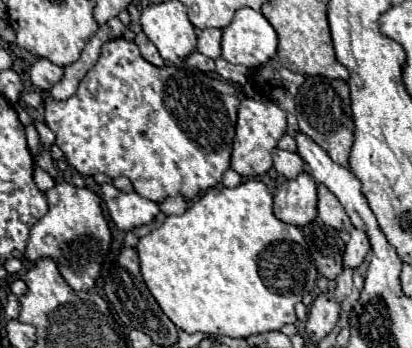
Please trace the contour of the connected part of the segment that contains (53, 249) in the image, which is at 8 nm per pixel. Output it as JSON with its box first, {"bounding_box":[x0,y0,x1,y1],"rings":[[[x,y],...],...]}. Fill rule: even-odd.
{"bounding_box":[26,181,112,291],"rings":[[[66,181],[56,183],[46,191],[48,213],[30,229],[30,243],[26,245],[26,259],[52,259],[74,291],[88,291],[94,287],[106,249],[112,245],[112,233],[100,207],[100,197],[90,189],[74,187]]]}

